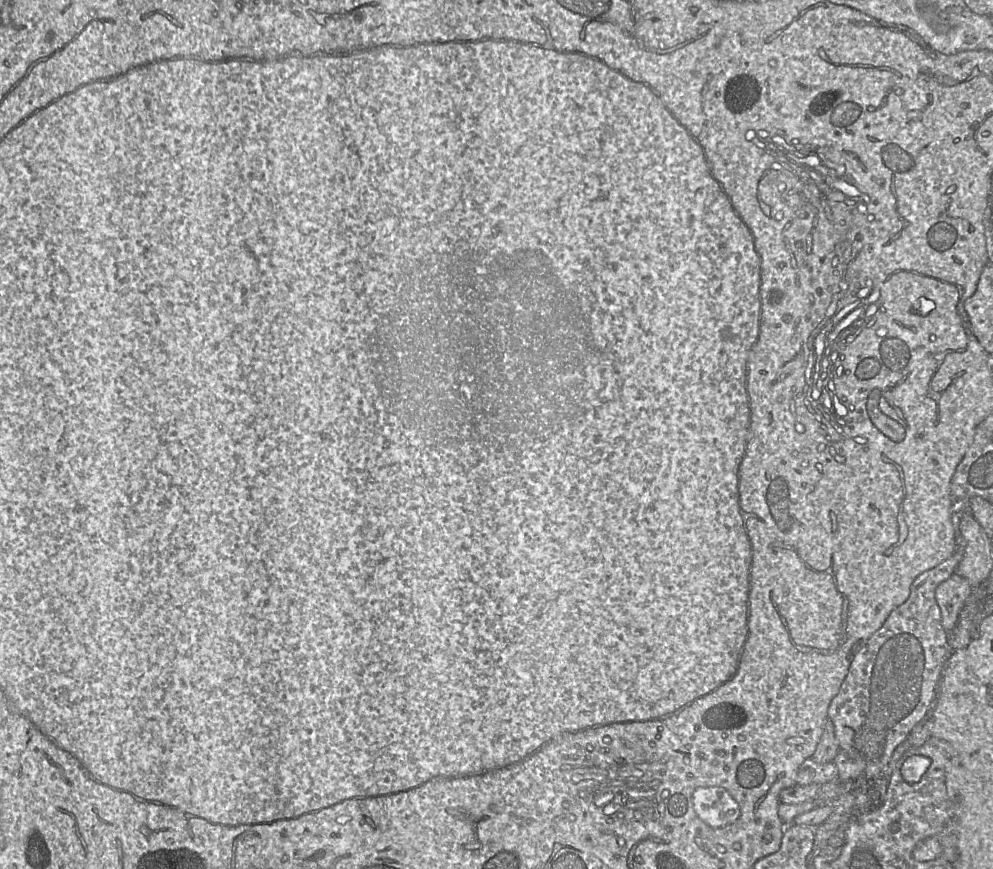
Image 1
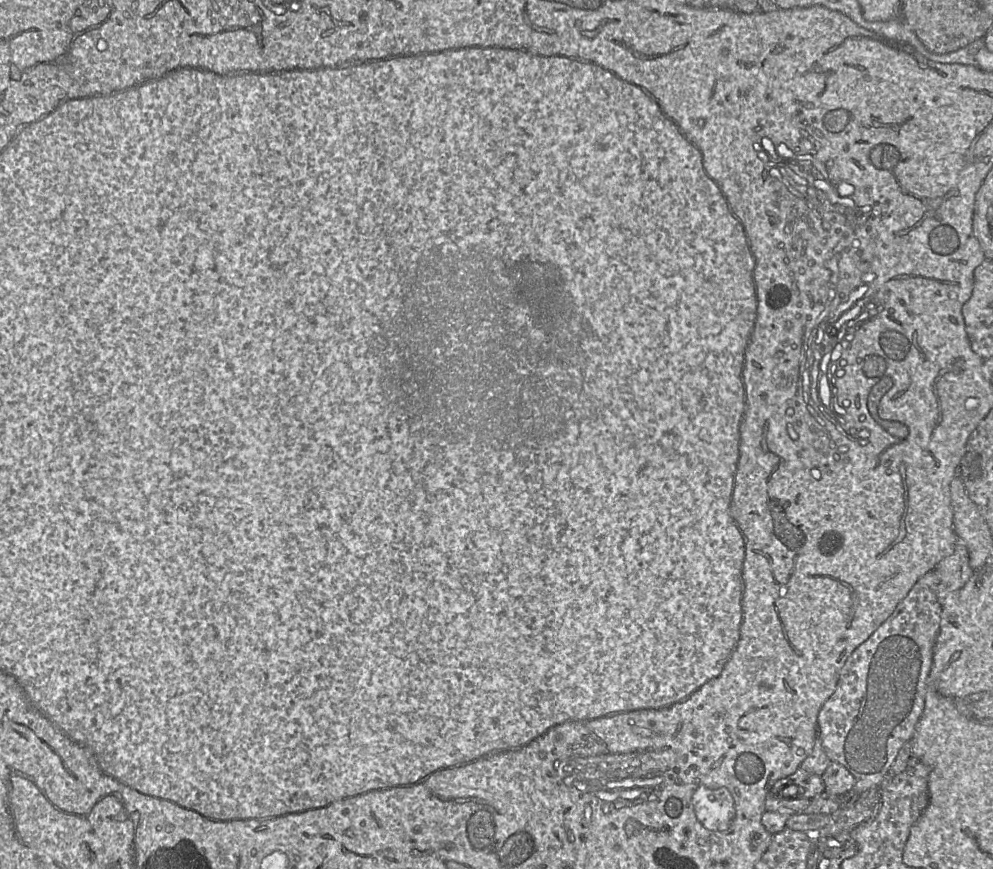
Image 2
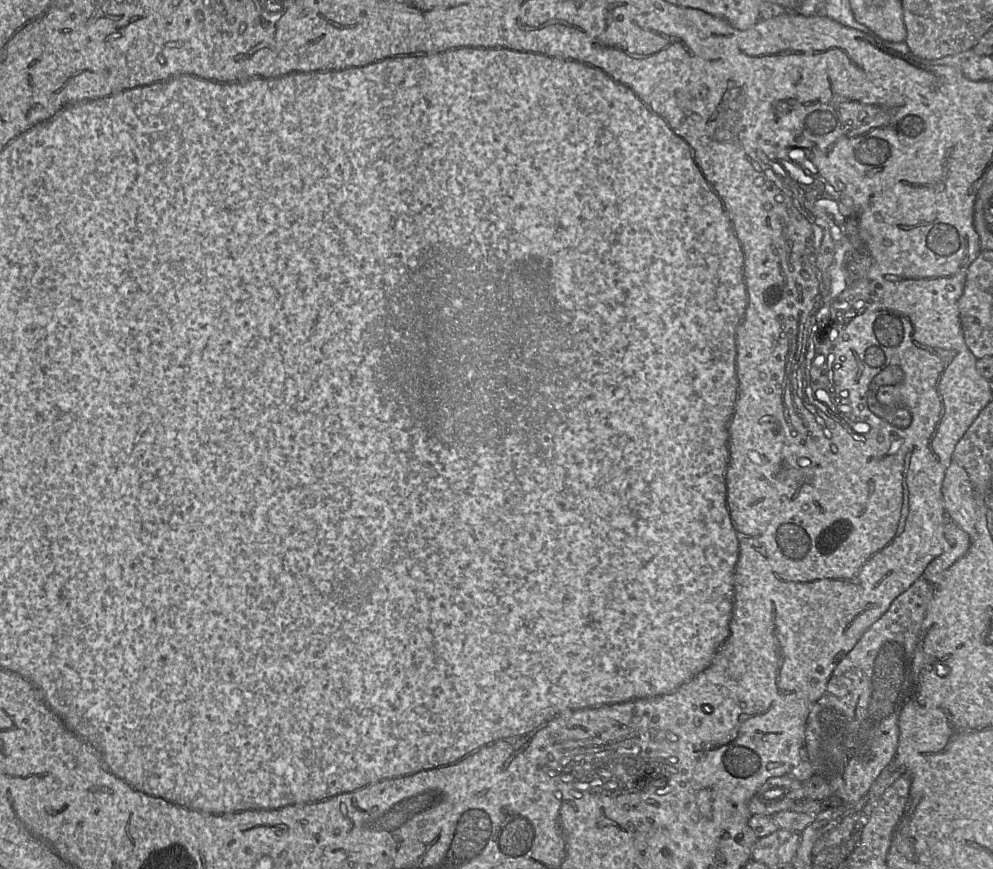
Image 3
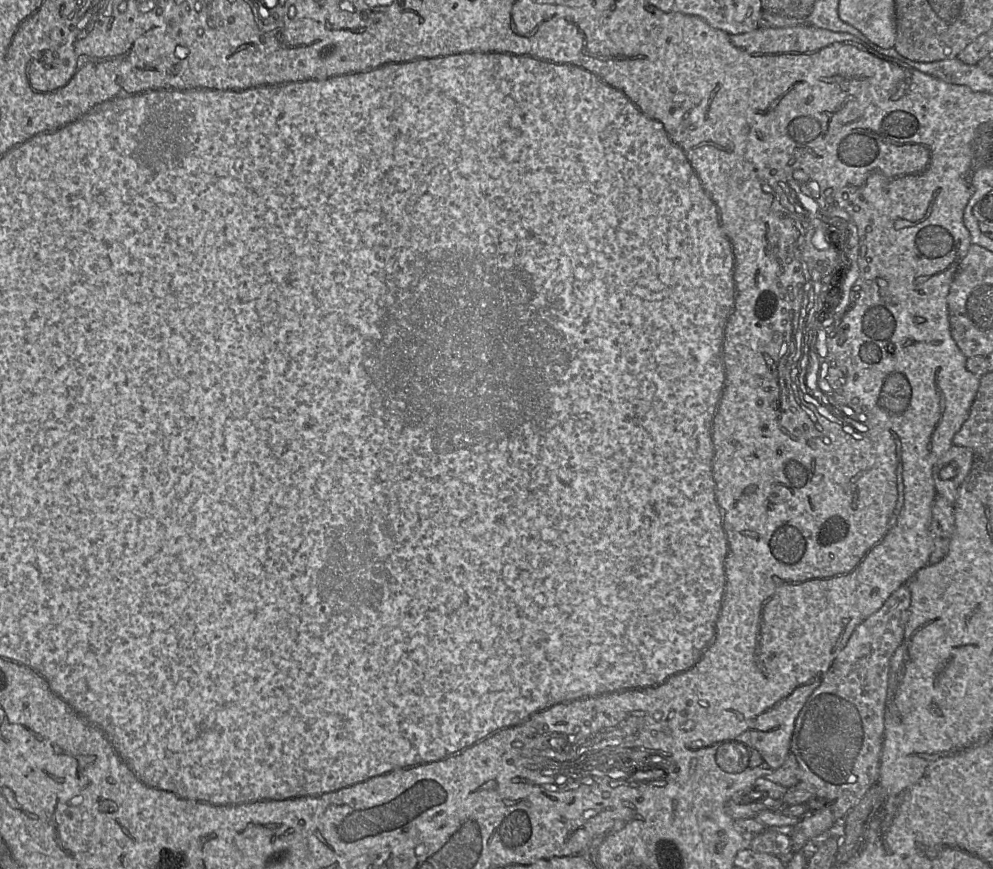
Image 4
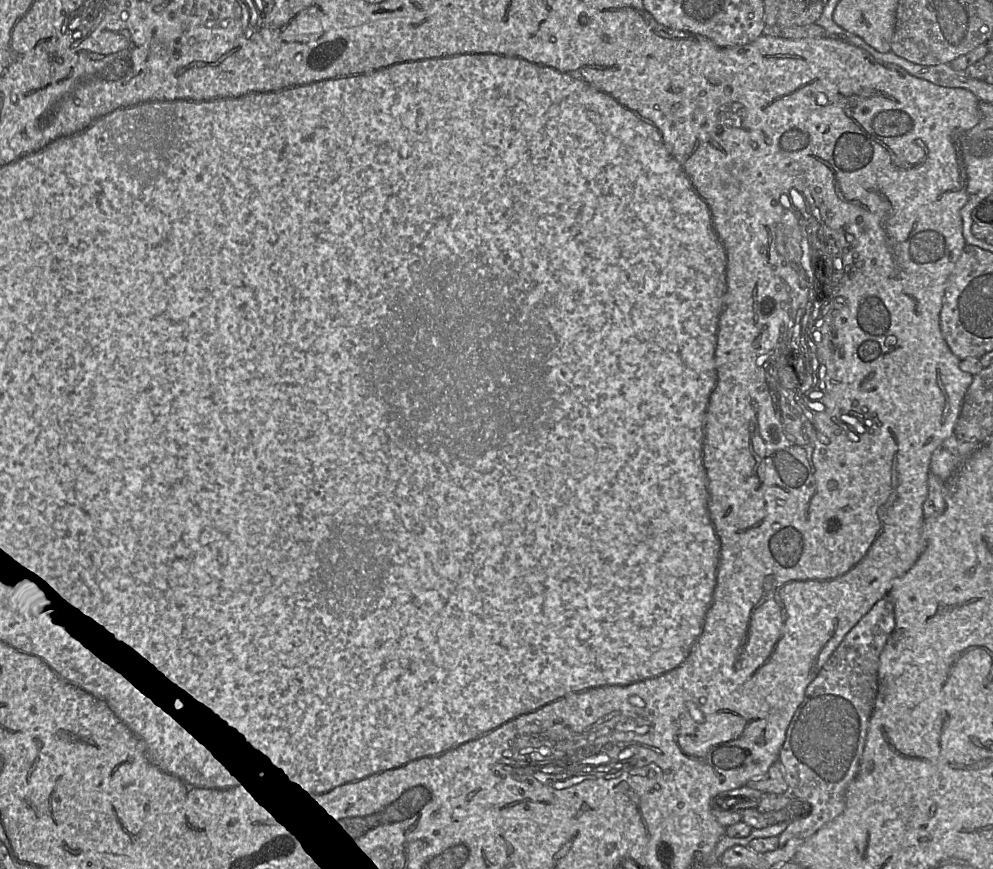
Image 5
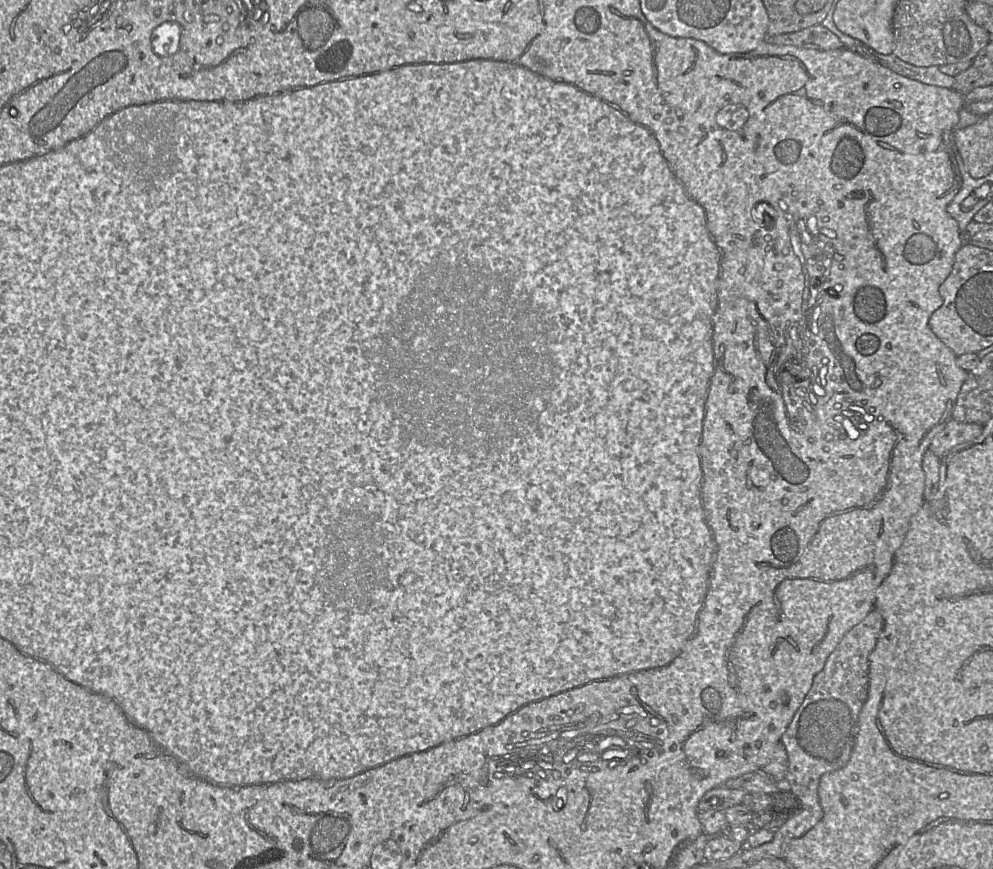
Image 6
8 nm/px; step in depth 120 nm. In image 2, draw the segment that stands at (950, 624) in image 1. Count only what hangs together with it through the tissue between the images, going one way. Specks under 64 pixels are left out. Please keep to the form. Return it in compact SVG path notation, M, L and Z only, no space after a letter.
M958 542L953 553L941 560L935 571L939 577L937 597L942 608L946 597L965 586L973 574L966 546Z

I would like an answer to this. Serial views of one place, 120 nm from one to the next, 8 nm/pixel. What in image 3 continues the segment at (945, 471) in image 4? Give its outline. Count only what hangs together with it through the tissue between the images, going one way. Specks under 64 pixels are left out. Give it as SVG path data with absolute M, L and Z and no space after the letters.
M952 461L946 469L942 483L942 496L947 520L952 520L967 532L971 541L977 536L976 492L966 470L956 461Z

